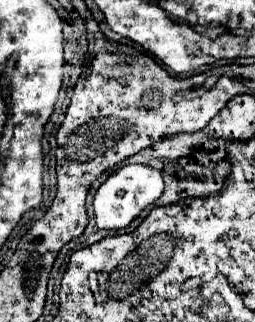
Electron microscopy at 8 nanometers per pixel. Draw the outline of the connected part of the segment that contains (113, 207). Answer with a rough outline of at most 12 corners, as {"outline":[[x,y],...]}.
{"outline":[[144,164],[118,168],[94,196],[98,230],[126,228],[164,192]]}

